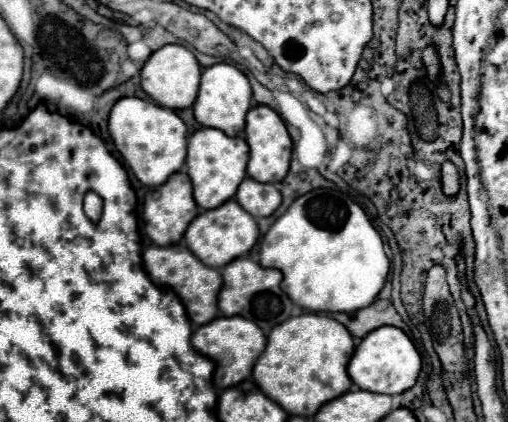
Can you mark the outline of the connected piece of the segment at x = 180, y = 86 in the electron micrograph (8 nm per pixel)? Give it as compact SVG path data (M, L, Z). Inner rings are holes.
M167 44L151 54L151 58L145 62L141 70L141 86L143 90L163 108L171 110L185 110L193 106L199 90L201 80L201 66L193 52L185 48L183 44Z

